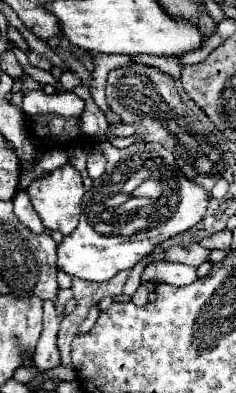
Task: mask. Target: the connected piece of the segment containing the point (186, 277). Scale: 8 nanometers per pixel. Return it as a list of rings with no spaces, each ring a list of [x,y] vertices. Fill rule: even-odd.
[[[157,261],[153,265],[147,265],[143,275],[143,283],[169,283],[169,285],[189,285],[197,281],[197,269],[181,263],[167,263],[167,261]]]

